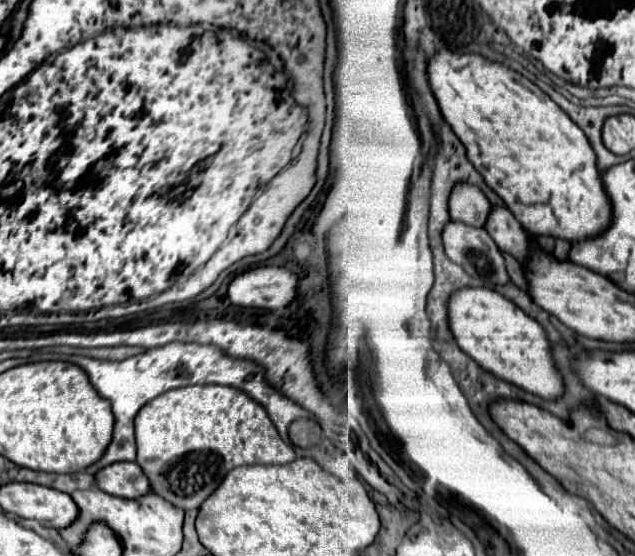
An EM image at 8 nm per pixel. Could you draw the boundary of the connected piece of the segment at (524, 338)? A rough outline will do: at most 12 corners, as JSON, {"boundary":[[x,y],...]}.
{"boundary":[[488,287],[448,299],[448,327],[482,369],[562,395],[538,321]]}

